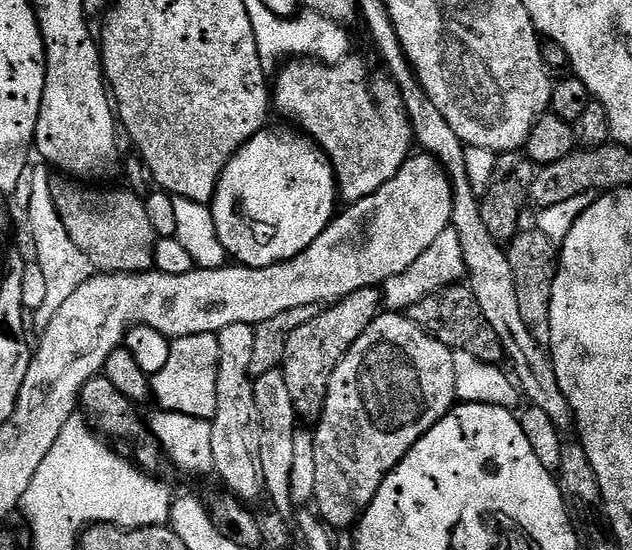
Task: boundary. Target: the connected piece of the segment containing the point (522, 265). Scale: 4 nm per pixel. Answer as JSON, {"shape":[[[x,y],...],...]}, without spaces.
{"shape":[[[536,230],[525,231],[518,231],[507,244],[511,274],[515,274],[515,298],[519,298],[523,322],[527,330],[531,330],[535,342],[548,345],[551,338],[551,290],[557,277],[559,248],[551,242],[551,238],[547,238],[547,234]]]}

